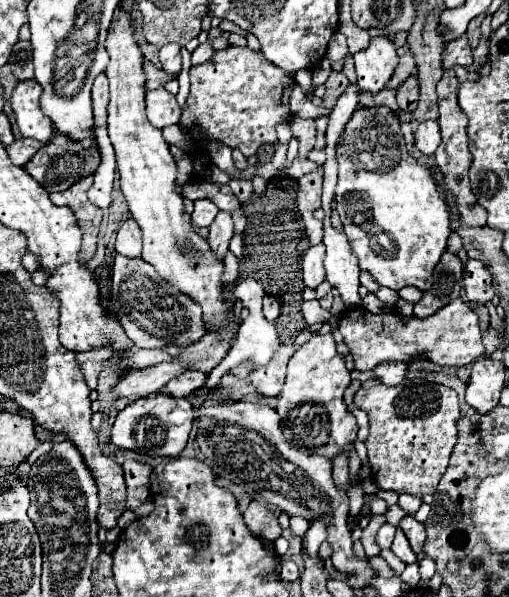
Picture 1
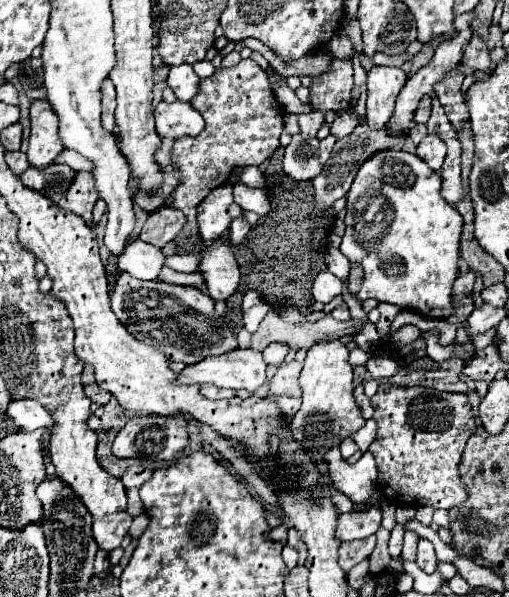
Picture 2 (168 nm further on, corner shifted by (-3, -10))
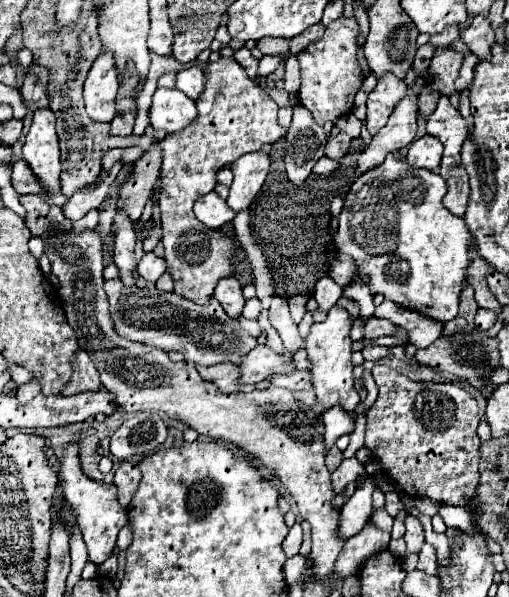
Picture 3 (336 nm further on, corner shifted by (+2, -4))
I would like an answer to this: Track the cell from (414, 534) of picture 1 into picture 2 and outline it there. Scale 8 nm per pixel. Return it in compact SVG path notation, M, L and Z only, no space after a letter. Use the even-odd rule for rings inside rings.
M419 538L419 544L417 544L417 566L431 574L435 572L435 566L437 566L437 558L435 558L435 550L433 550L433 544L425 538Z

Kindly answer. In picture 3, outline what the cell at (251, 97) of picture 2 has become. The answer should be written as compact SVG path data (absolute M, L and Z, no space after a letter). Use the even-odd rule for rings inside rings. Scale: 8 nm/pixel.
M220 58L218 62L208 66L206 72L206 90L196 102L198 116L194 124L186 126L182 132L168 134L160 146L164 152L162 160L162 172L160 172L160 192L158 202L162 210L162 244L164 244L164 260L168 264L168 272L174 280L174 292L182 298L188 298L196 304L208 304L212 300L214 288L220 278L234 276L234 256L240 250L240 244L234 242L230 236L226 236L222 230L206 228L192 212L194 202L212 192L216 186L216 172L224 166L230 166L234 160L248 152L260 150L264 144L272 144L286 136L286 128L278 124L278 104L260 88L256 80L250 80L244 72L244 68L234 58Z

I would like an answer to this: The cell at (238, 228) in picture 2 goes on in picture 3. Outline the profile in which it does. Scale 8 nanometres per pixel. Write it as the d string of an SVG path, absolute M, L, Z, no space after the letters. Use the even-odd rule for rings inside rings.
M256 150L250 154L244 154L232 164L234 182L230 186L228 194L228 206L236 212L248 208L262 188L270 168L270 156L264 150Z

